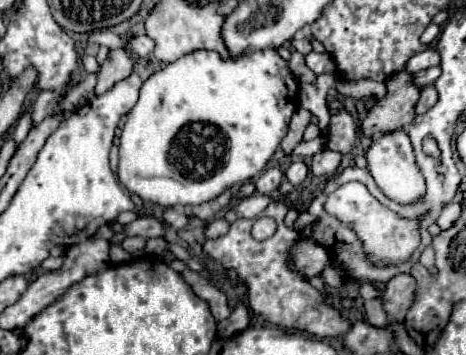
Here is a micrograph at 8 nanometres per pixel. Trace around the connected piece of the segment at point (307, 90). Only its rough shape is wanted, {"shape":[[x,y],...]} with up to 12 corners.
{"shape":[[317,75],[299,83],[299,105],[319,119],[321,133],[329,125],[327,103],[337,75]]}

